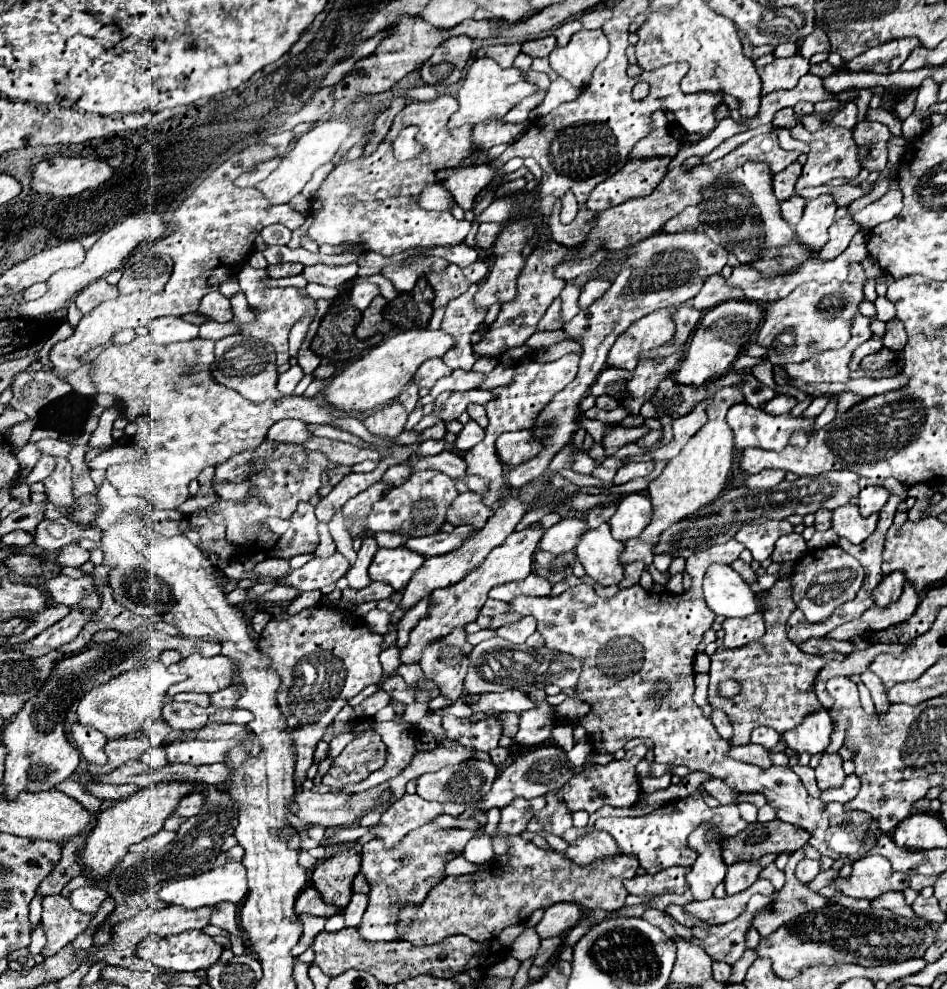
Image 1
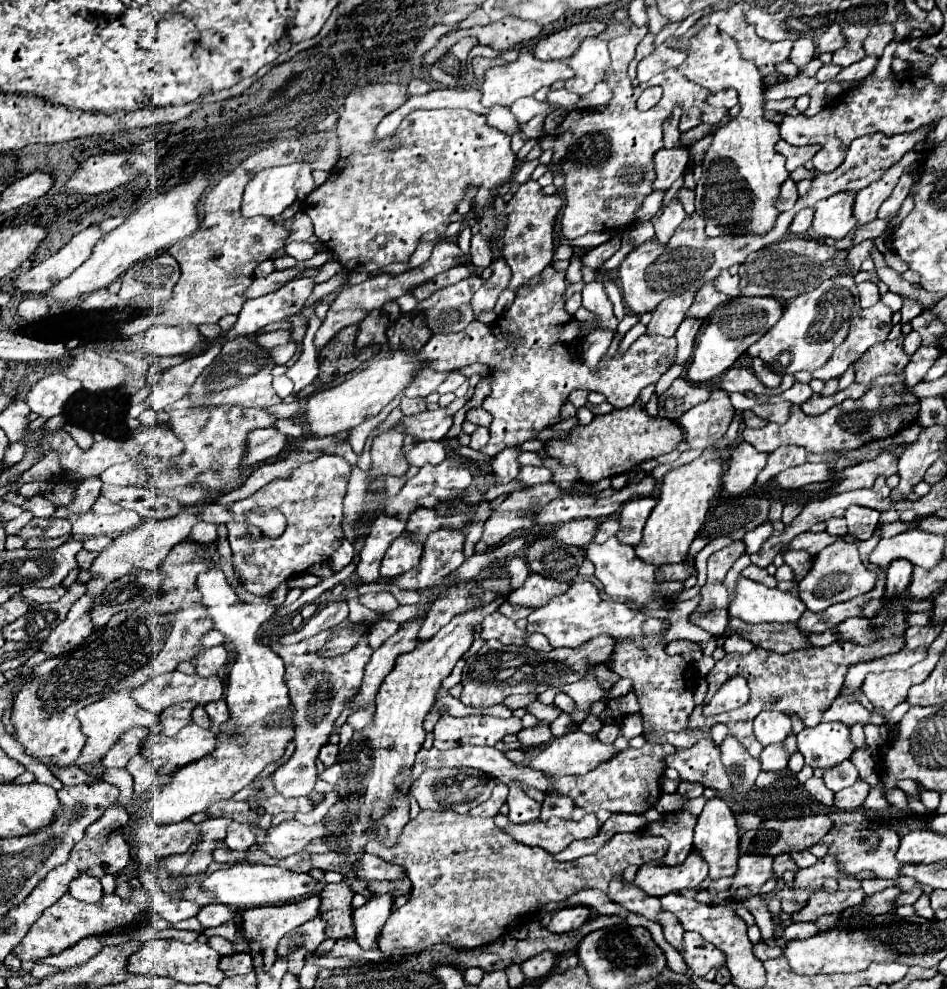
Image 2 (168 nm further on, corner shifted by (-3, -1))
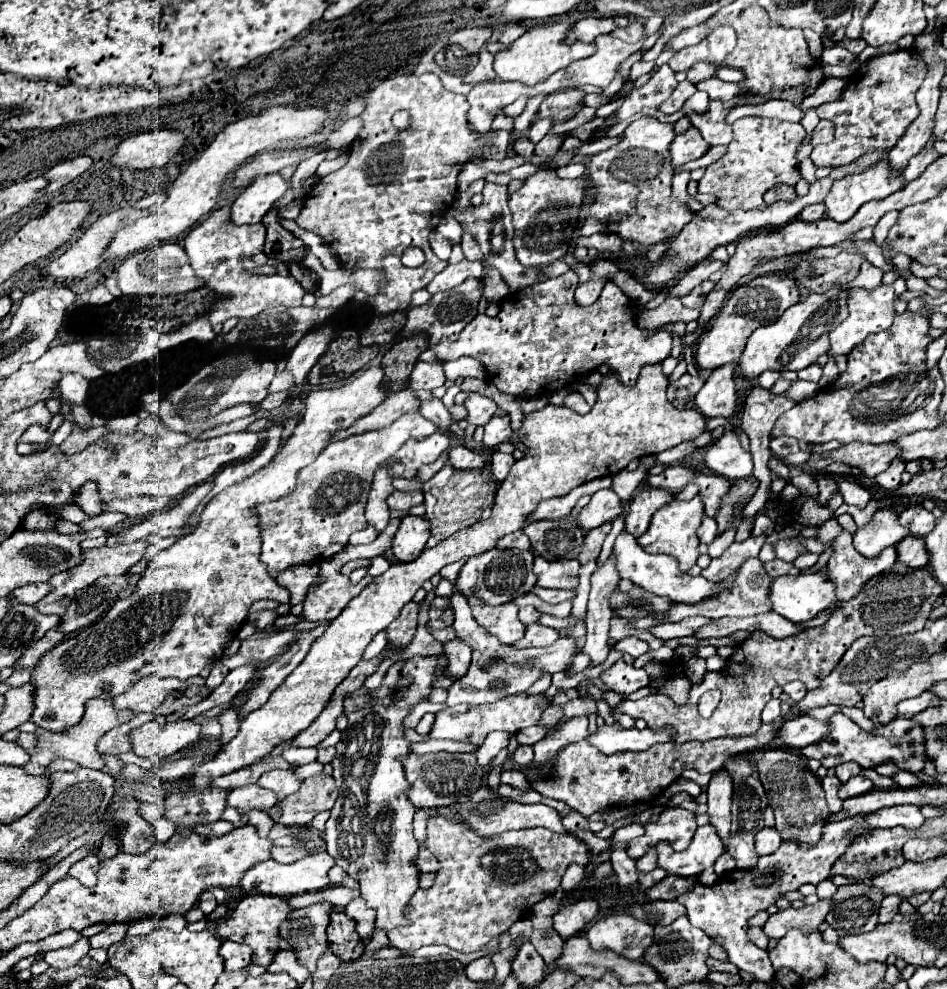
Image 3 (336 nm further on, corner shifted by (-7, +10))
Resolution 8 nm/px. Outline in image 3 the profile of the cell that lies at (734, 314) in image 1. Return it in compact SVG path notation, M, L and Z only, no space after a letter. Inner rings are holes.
M776 274L760 276L760 278L754 278L750 284L738 286L730 294L726 304L722 306L720 314L712 318L710 328L706 330L706 334L700 338L700 342L696 346L698 368L714 370L718 366L738 362L738 358L746 346L748 336L758 326L766 326L766 324L776 322L776 318L780 318L780 314L784 314L784 310L788 310L792 304L796 304L798 298L800 298L800 292L798 292L796 284L792 282L792 278L780 278Z

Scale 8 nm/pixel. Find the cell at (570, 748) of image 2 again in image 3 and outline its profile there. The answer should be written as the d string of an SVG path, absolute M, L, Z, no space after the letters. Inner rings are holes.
M620 724L612 726L600 726L594 734L590 734L586 740L602 754L618 754L624 750L648 750L654 744L662 744L674 738L674 730L636 730L636 728L622 728Z

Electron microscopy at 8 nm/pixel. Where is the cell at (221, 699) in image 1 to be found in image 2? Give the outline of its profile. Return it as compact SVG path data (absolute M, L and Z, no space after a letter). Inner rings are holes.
M218 699L214 703L208 703L204 709L212 721L212 731L216 733L220 729L220 725L224 721L228 721L228 705L224 705L224 699Z

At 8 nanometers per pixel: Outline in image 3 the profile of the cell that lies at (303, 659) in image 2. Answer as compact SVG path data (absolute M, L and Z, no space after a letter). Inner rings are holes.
M276 768L276 770L264 772L264 774L260 776L258 784L264 786L264 788L270 788L270 790L276 790L276 794L280 794L280 800L282 800L282 798L294 794L294 792L300 788L302 778L296 776L294 768L288 768L288 770Z

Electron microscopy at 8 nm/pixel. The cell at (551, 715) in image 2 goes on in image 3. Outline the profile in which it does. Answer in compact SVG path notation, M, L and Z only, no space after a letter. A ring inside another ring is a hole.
M576 698L576 700L570 700L570 702L566 702L566 704L560 704L560 708L562 708L562 712L564 712L564 718L568 720L568 718L574 718L574 716L582 716L582 714L592 714L594 710L596 710L596 702L594 700L580 700L580 698Z

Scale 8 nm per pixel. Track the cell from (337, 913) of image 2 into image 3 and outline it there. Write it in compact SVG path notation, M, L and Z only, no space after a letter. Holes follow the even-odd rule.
M334 908L330 912L328 942L330 942L330 950L344 962L360 958L366 948L362 938L356 934L356 922L348 918L340 908Z

